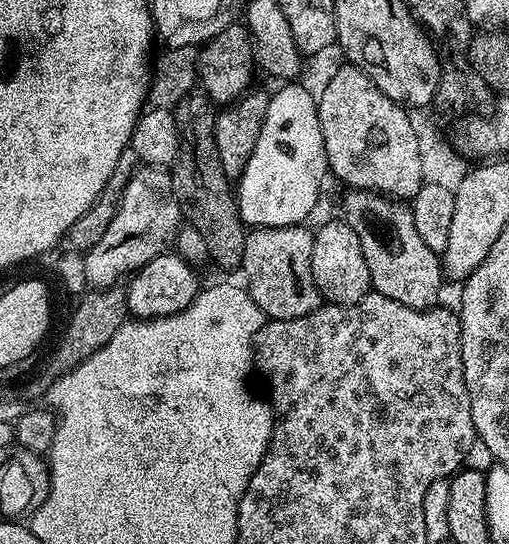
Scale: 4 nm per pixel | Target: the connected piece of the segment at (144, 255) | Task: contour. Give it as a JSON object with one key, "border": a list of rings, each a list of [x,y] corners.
{"border":[[[140,166],[129,185],[125,185],[117,213],[113,221],[109,221],[109,229],[105,229],[105,237],[101,237],[101,241],[82,256],[84,280],[95,289],[116,286],[122,275],[130,276],[153,261],[153,257],[168,254],[180,226],[181,212],[173,193],[170,170]]]}

